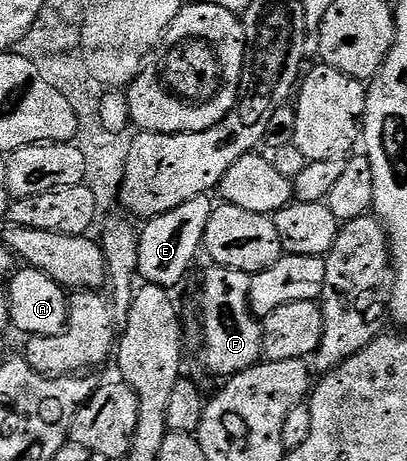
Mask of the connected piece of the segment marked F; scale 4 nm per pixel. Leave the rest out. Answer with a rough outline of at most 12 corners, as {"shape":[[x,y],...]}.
{"shape":[[208,267],[203,364],[230,378],[264,359],[251,276]]}

